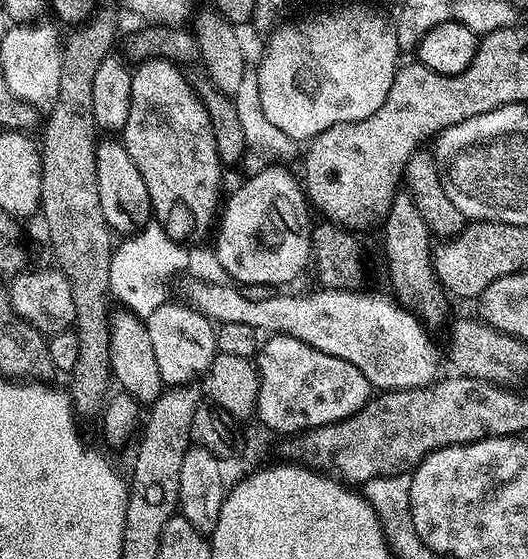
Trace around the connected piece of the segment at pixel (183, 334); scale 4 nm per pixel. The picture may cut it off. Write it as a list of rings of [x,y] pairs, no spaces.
[[[167,302],[146,318],[145,328],[156,355],[163,385],[182,386],[206,372],[217,354],[217,331],[210,319],[197,311]]]

